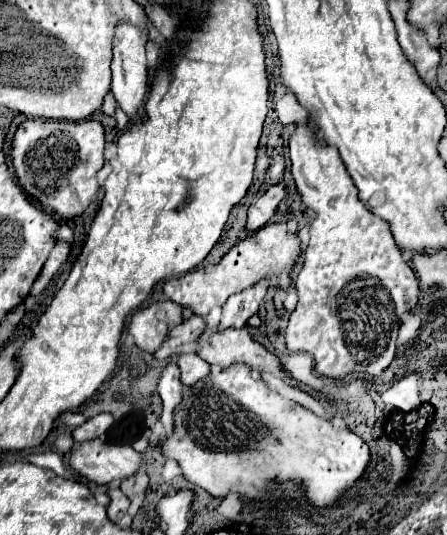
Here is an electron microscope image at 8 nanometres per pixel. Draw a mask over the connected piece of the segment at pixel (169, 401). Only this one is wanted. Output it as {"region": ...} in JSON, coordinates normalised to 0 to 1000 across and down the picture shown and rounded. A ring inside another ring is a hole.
{"region":[[[383,667],[378,679],[369,682],[369,690],[356,701],[356,720],[351,731],[365,746],[365,798],[369,809],[383,809],[387,798],[387,764],[391,757],[400,757],[405,746],[405,731],[409,731],[409,716],[400,712],[400,686],[396,686],[396,671]]]}

